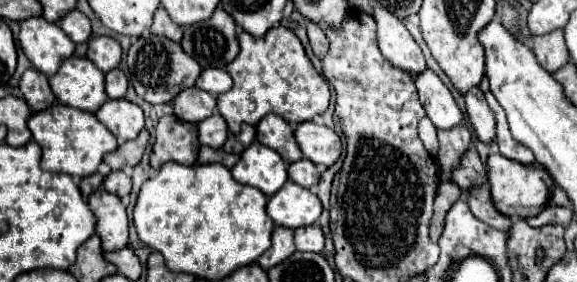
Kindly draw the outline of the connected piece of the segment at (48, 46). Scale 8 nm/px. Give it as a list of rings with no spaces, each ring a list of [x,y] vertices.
[[[30,17],[20,23],[20,47],[30,63],[44,75],[54,75],[64,59],[74,53],[70,37],[54,23],[42,17]]]

